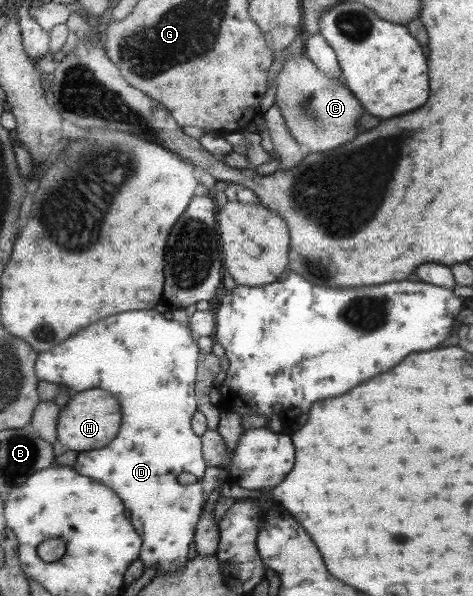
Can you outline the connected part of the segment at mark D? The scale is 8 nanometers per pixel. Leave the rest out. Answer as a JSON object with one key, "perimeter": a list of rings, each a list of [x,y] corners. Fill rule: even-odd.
{"perimeter":[[[158,309],[154,311],[124,311],[122,315],[112,315],[108,319],[108,333],[106,333],[106,321],[102,319],[100,323],[92,323],[90,327],[86,327],[86,331],[78,331],[78,335],[74,335],[74,339],[68,339],[66,343],[60,343],[58,347],[54,346],[46,352],[40,353],[37,359],[37,376],[40,381],[48,381],[50,383],[66,385],[70,388],[70,392],[86,391],[88,389],[104,389],[110,391],[112,395],[118,395],[118,403],[122,403],[122,411],[126,411],[126,423],[122,423],[122,435],[118,435],[118,439],[114,439],[114,443],[110,443],[104,449],[96,449],[96,451],[84,451],[80,453],[80,463],[74,465],[76,471],[82,471],[82,475],[98,479],[100,483],[106,483],[108,487],[114,487],[114,491],[124,500],[126,499],[126,511],[128,511],[129,519],[132,519],[134,527],[138,527],[138,531],[142,531],[142,553],[140,553],[140,560],[144,565],[144,569],[150,566],[156,568],[156,575],[164,574],[164,572],[172,572],[172,570],[182,569],[188,562],[188,555],[190,555],[190,545],[192,539],[196,538],[196,523],[198,517],[202,513],[202,505],[204,505],[204,485],[202,478],[204,478],[204,471],[209,464],[206,463],[204,456],[204,448],[202,447],[201,436],[199,436],[192,426],[193,416],[196,414],[196,397],[194,397],[194,383],[196,383],[196,371],[198,371],[198,345],[192,339],[190,333],[191,326],[189,324],[182,324],[178,321],[168,321],[168,317],[164,317],[164,313],[158,313]],[[180,473],[192,473],[196,476],[196,482],[193,484],[182,485],[178,482],[178,475]]]}

